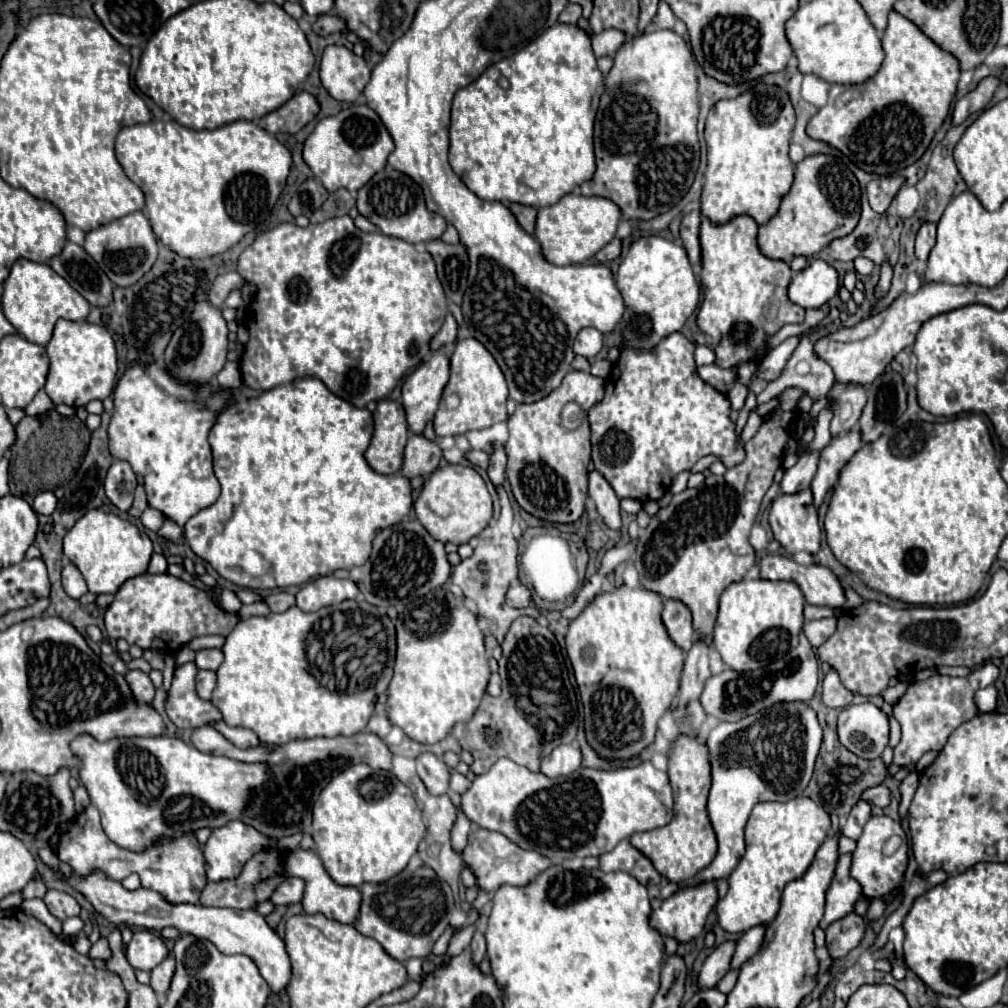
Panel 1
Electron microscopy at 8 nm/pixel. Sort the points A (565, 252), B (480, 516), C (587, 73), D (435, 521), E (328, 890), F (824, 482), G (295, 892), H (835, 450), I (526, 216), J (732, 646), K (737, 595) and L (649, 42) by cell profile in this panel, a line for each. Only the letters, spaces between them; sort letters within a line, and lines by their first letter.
A
B D
C
E
F H
G
I
J K
L

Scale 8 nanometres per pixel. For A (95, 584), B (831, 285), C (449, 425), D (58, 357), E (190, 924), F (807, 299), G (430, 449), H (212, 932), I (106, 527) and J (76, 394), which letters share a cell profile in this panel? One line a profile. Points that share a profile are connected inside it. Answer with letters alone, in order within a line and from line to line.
A I
B F
C
D J
E H
G

